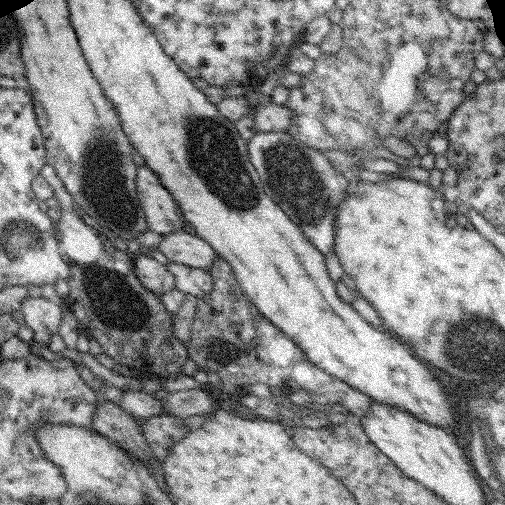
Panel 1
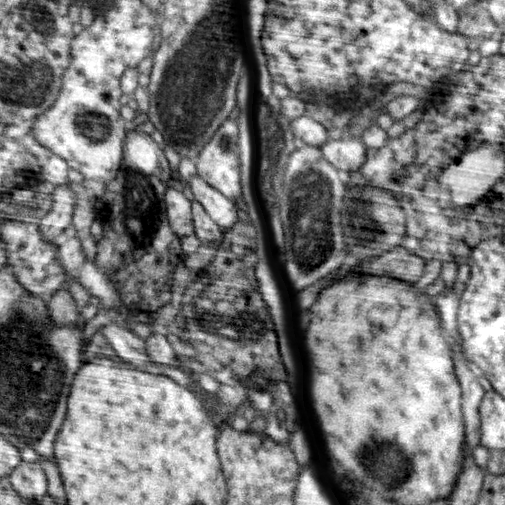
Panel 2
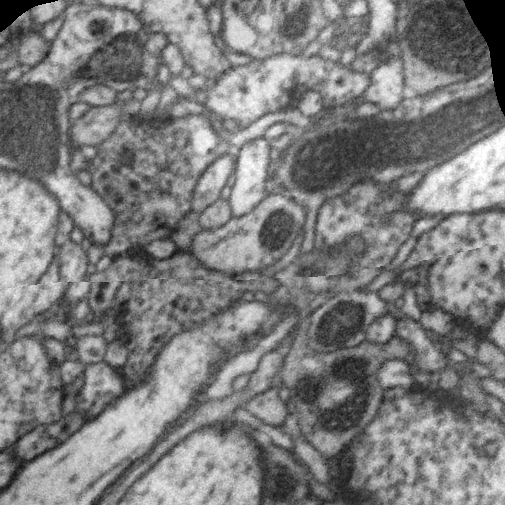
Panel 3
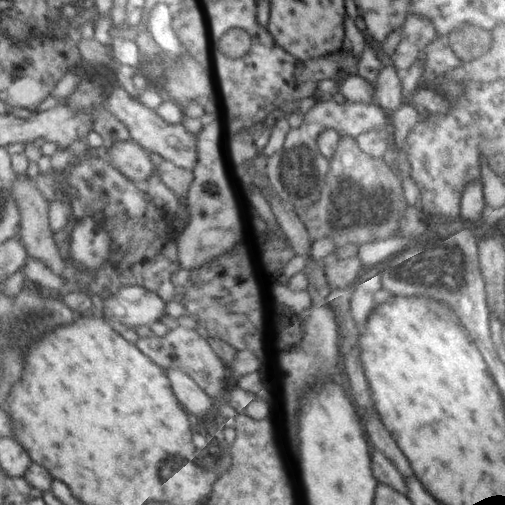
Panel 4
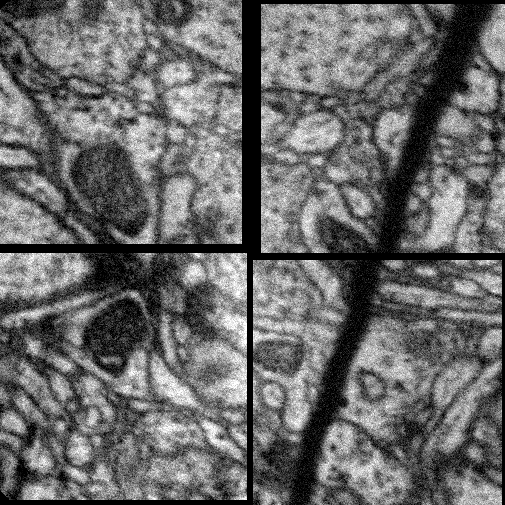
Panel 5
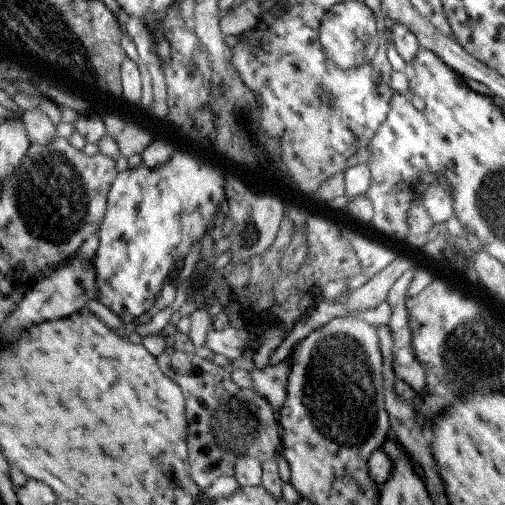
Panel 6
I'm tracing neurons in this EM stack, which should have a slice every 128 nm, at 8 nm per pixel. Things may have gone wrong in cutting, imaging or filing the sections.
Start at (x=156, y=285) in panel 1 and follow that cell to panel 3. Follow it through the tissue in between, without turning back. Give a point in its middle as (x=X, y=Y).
(x=207, y=190)

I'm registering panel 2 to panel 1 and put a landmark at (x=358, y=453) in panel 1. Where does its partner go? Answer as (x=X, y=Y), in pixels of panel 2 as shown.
(x=263, y=475)

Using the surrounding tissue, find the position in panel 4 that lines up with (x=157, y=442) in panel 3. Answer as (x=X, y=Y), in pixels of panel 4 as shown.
(x=334, y=364)

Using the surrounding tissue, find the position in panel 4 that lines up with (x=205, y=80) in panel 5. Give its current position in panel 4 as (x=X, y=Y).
(x=196, y=390)

